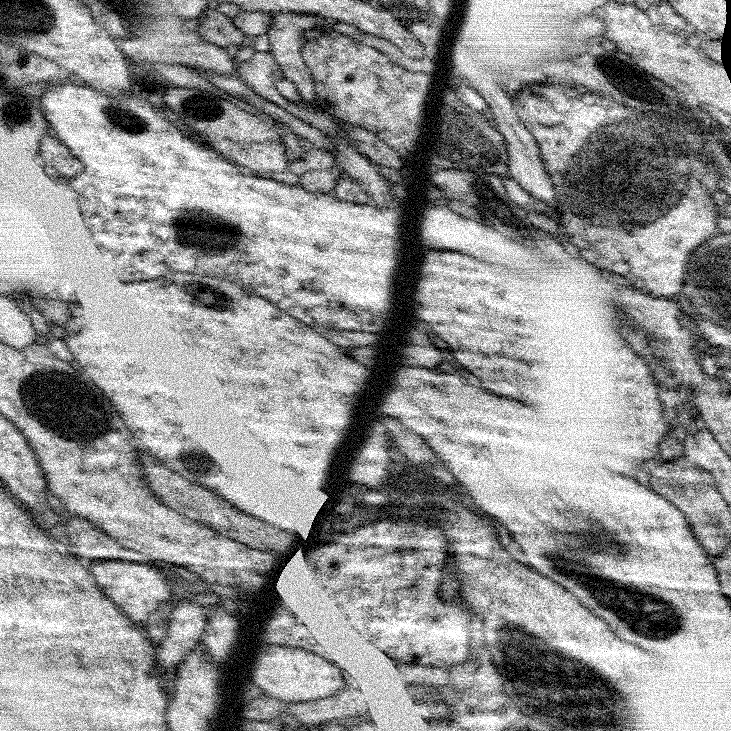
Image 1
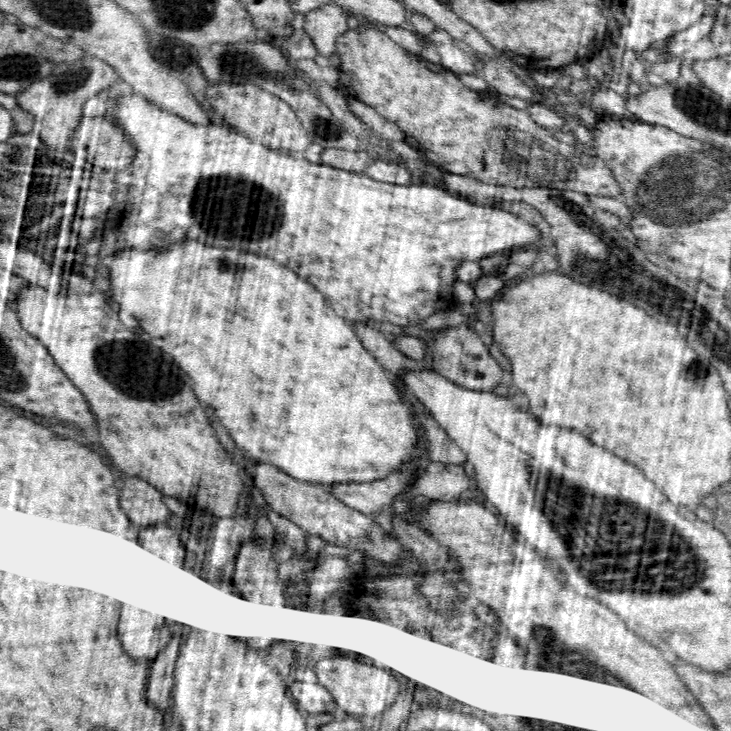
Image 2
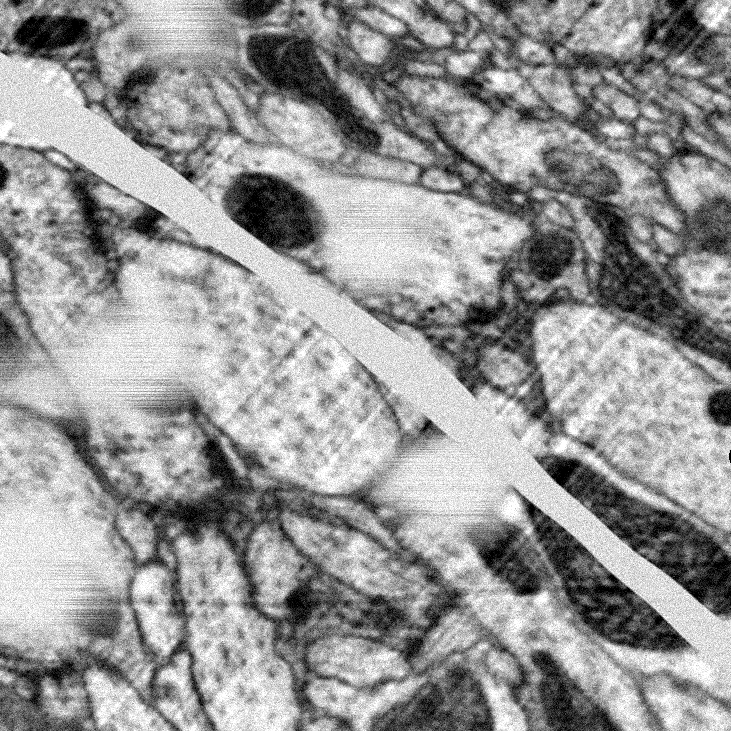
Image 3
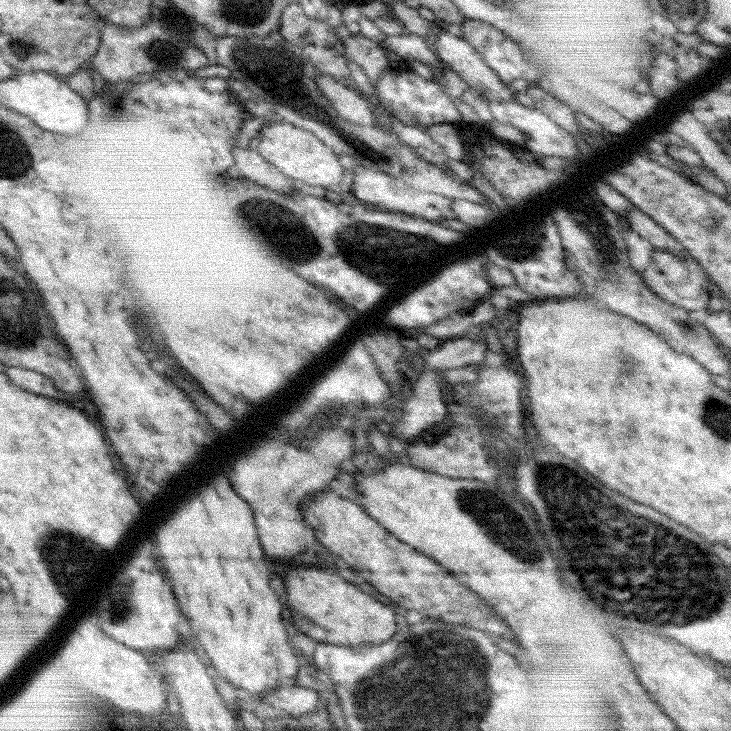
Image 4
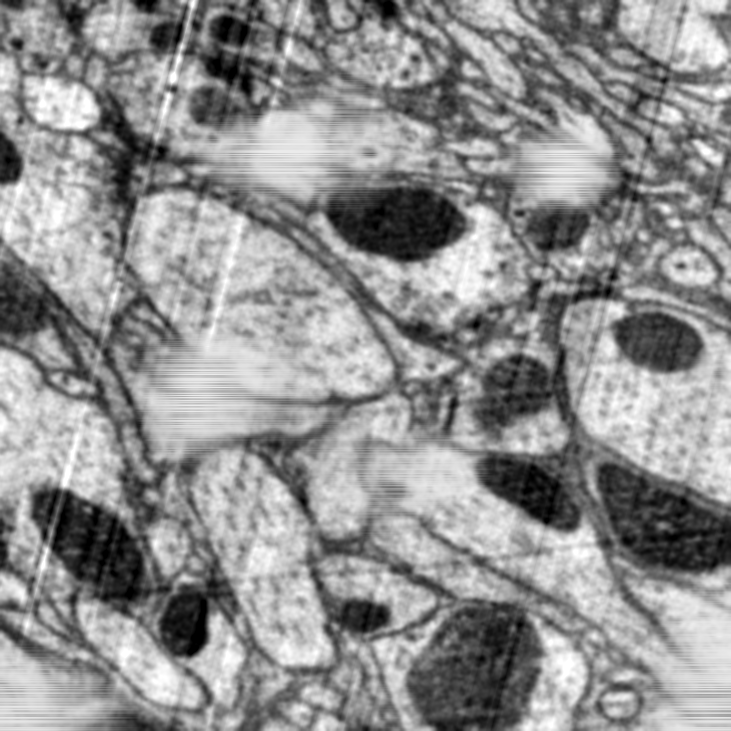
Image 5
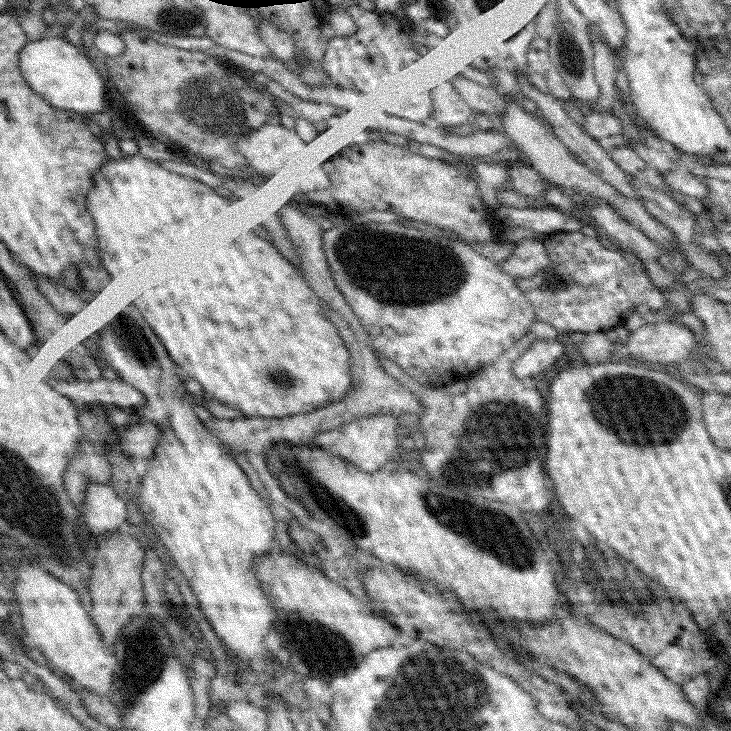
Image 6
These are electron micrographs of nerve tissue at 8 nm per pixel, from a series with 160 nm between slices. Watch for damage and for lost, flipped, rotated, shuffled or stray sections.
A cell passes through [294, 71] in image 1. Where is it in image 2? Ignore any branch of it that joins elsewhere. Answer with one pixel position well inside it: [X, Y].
[325, 25]

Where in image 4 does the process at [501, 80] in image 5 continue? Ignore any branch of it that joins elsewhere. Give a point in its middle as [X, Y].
[460, 55]

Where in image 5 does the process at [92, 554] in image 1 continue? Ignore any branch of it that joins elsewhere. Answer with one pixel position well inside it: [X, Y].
[169, 541]

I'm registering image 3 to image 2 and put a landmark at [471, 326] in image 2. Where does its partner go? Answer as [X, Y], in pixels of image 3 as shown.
[508, 331]

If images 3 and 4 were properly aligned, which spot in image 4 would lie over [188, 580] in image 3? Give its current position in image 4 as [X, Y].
[173, 536]

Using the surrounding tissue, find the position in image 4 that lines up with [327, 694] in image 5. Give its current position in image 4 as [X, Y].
[270, 687]

